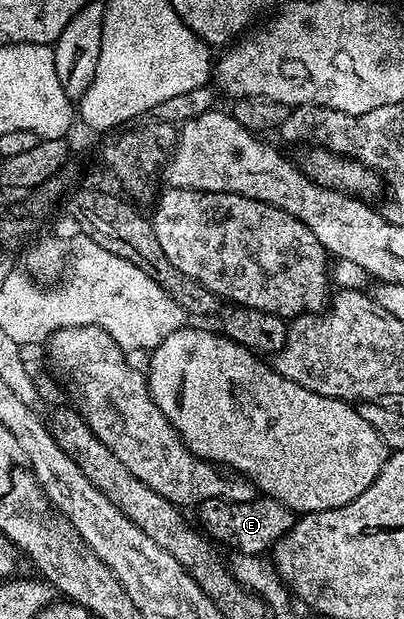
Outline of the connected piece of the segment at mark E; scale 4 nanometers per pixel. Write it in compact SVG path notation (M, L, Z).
M264 495L258 496L247 503L231 503L223 499L207 499L200 505L199 513L201 513L202 525L200 525L200 528L214 542L229 540L234 545L232 548L236 552L252 553L254 555L268 554L273 546L277 544L277 541L283 539L287 535L287 531L291 531L295 520L295 514L292 509Z

